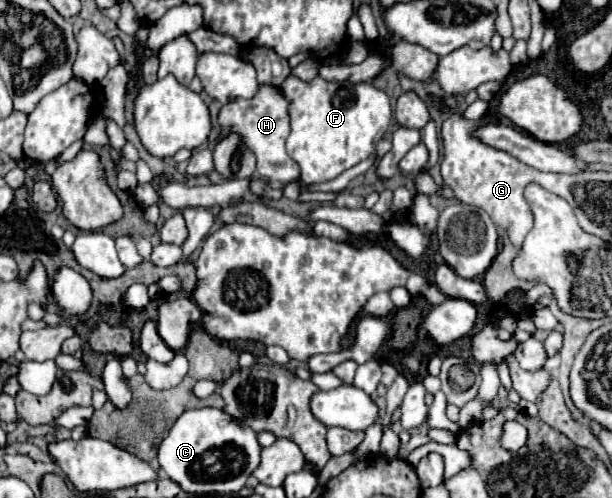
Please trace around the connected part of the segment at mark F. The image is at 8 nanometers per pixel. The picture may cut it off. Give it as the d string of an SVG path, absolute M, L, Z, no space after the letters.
M289 75L283 81L281 89L285 91L287 99L291 101L291 105L289 105L291 135L287 139L287 153L301 167L301 179L305 183L331 181L337 175L341 175L345 169L367 159L375 151L375 145L385 135L385 131L391 123L391 117L393 117L389 97L371 83L325 81L323 77L315 77L313 81L301 81L301 79L291 79L291 75Z

